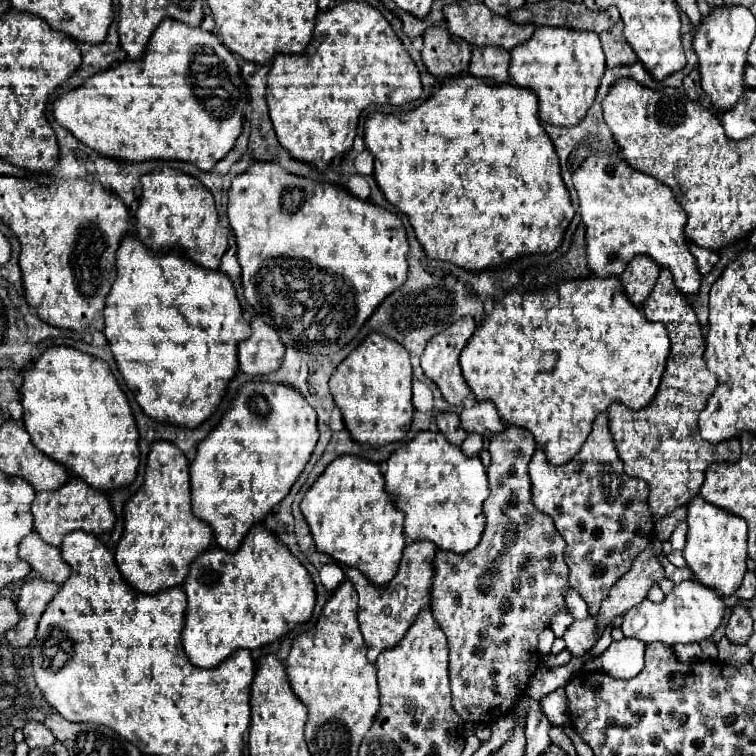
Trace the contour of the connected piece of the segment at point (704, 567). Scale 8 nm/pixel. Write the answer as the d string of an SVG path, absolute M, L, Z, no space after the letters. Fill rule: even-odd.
M695 496L687 504L687 544L683 548L683 556L687 560L689 570L693 572L695 580L707 588L717 590L721 596L731 596L741 586L741 578L747 572L747 526L745 520L733 516L713 504L705 502L703 498Z

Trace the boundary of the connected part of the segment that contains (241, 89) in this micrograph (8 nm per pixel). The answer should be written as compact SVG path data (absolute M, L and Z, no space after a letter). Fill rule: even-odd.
M165 18L157 30L153 32L149 44L147 44L147 50L143 54L141 60L127 60L127 62L121 62L117 64L115 68L109 68L105 72L99 72L95 74L93 78L89 78L89 82L85 82L83 86L59 96L53 104L53 116L55 120L63 126L63 128L69 128L69 132L81 140L85 146L97 150L101 156L105 158L113 158L113 160L123 160L123 162L145 162L145 160L181 160L181 162L191 162L195 164L199 170L203 172L209 172L215 168L215 164L225 158L225 154L235 146L235 140L239 138L241 130L243 130L243 112L249 104L249 92L247 92L247 84L241 76L241 70L239 70L239 60L235 58L235 54L231 54L223 44L221 40L213 34L213 32L205 32L201 28L191 28L183 22L177 22L177 20L171 20L171 18Z

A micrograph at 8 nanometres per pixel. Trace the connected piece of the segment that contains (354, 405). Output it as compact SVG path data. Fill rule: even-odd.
M373 332L339 364L329 380L329 388L351 438L359 444L379 448L401 442L411 428L415 412L411 402L411 382L409 352L399 342Z

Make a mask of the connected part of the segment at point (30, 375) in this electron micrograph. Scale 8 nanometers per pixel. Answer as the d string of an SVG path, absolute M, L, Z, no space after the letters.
M53 346L21 376L23 422L43 454L101 492L127 488L137 478L139 432L127 396L107 362L69 346Z

